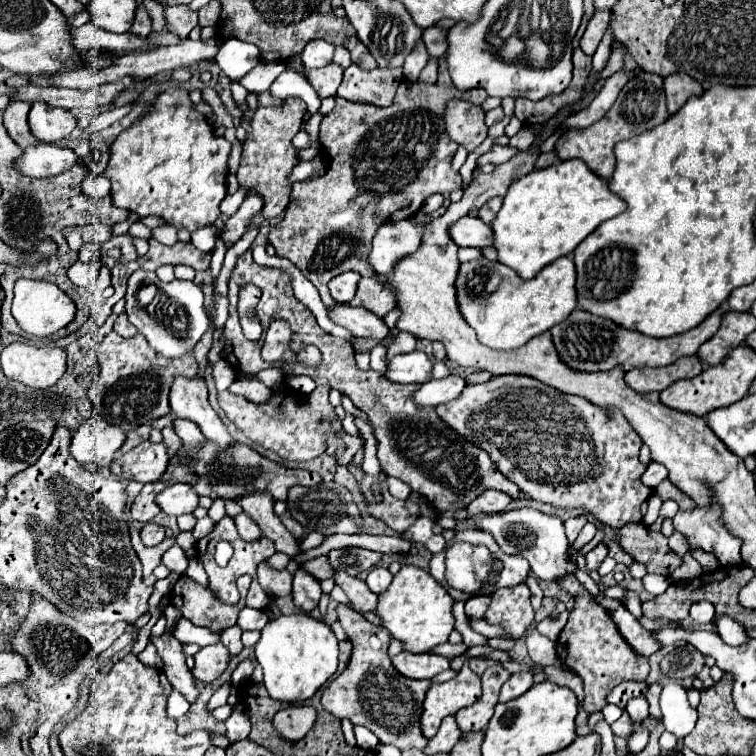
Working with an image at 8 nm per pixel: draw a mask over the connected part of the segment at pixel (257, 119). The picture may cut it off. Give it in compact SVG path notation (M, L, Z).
M287 99L281 105L257 109L257 113L251 121L253 131L243 145L241 167L237 173L239 185L243 185L251 193L259 193L263 197L263 201L265 201L263 211L265 211L265 215L269 215L269 219L279 217L291 201L293 185L289 181L289 175L291 175L293 167L301 161L291 139L299 133L301 125L303 125L303 115L305 115L305 103L301 99Z

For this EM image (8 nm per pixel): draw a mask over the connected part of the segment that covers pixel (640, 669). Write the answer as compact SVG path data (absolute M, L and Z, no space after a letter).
M567 575L565 579L557 579L557 583L565 591L569 591L575 599L575 607L569 613L569 621L557 639L557 655L575 675L583 679L585 685L583 709L587 713L595 713L607 705L609 691L621 681L645 681L649 675L649 663L647 657L639 655L623 639L609 611L601 607L573 575Z

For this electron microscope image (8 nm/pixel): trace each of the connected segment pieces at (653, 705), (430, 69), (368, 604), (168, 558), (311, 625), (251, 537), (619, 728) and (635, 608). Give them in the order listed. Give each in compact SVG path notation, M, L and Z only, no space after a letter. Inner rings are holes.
M653 683L649 685L649 691L647 691L647 701L649 701L649 713L655 715L657 719L661 719L661 711L659 711L659 693L661 693L661 685L659 683Z
M431 57L429 63L423 67L423 71L419 75L419 81L423 81L423 83L435 83L437 75L439 75L439 71L437 71L437 59Z
M337 571L335 583L345 591L345 595L349 597L353 609L361 611L361 613L373 613L377 609L377 595L373 595L367 587L365 581L355 579L351 575L347 575L345 571Z
M173 543L171 549L163 553L161 561L163 561L163 565L167 569L171 569L175 573L185 573L185 569L187 569L187 555L185 555L185 551L177 543Z
M295 613L275 617L265 625L259 643L255 645L255 657L263 667L263 683L271 697L287 703L301 703L321 689L337 671L339 647L335 633L325 621L313 619L307 613Z
M239 513L235 517L235 525L237 525L237 531L239 535L245 539L245 541L255 541L261 537L261 529L257 527L257 523L253 523L253 519L249 519L245 513Z
M623 711L623 715L617 719L617 723L613 725L613 733L617 737L622 737L623 739L629 739L631 737L631 731L633 731L633 721L629 719L629 713Z
M625 589L625 601L623 601L623 605L625 605L637 619L641 617L641 599L639 599L639 595L637 595L635 591Z

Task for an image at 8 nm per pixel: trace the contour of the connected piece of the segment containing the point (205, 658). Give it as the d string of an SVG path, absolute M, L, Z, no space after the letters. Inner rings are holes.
M223 643L207 645L195 655L193 675L203 683L211 683L225 671L227 663L229 663L229 651L225 649Z

